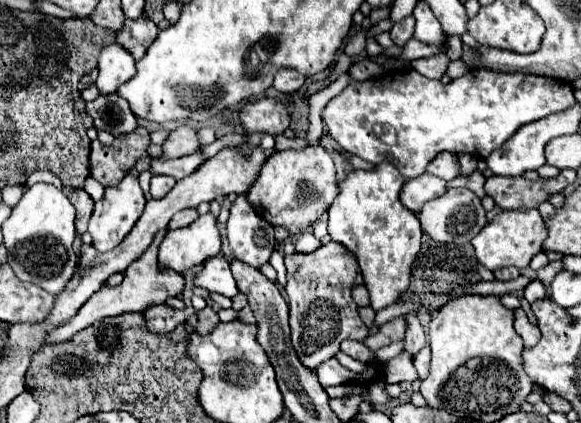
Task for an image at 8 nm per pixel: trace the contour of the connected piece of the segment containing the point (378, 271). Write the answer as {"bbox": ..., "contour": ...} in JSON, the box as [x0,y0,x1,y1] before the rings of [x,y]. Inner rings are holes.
{"bbox":[329,162,421,310],"contour":[[[389,162],[377,164],[371,172],[353,170],[339,182],[341,192],[329,208],[329,236],[355,254],[373,310],[387,308],[407,292],[411,266],[421,250],[419,218],[399,200],[403,182],[401,172]]]}

